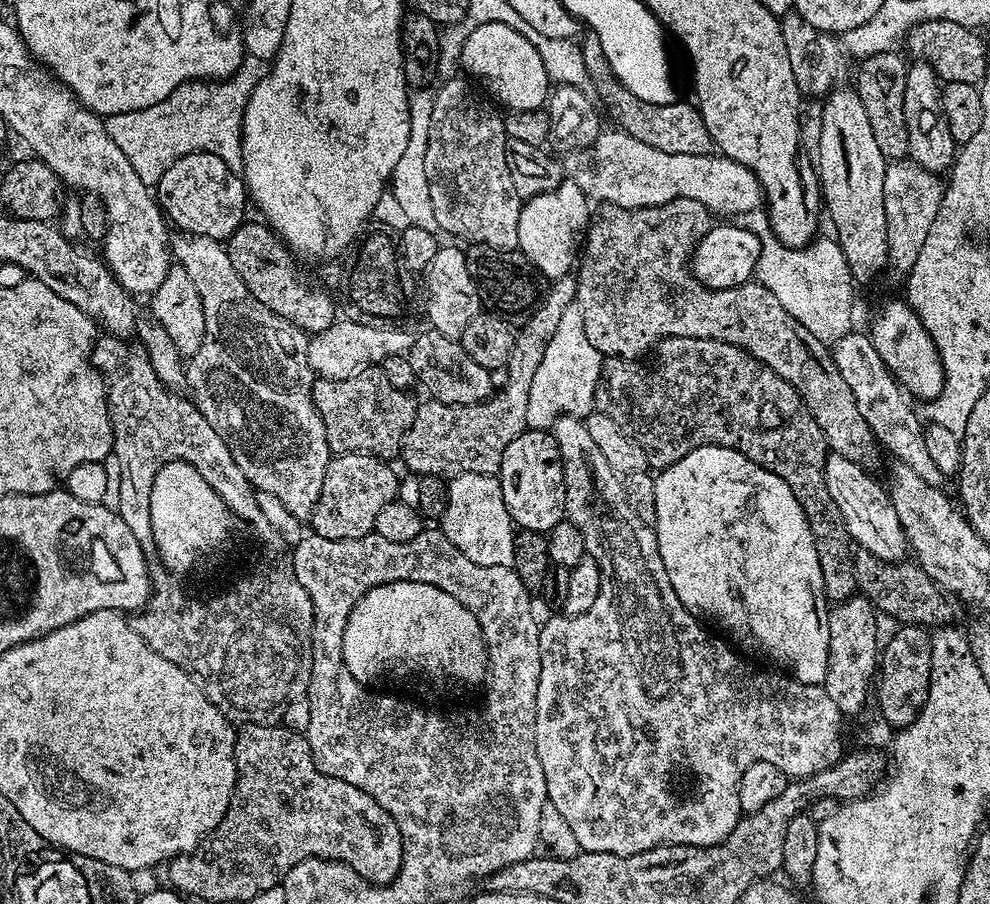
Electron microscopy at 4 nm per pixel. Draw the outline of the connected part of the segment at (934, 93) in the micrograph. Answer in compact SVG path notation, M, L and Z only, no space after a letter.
M921 60L909 63L906 74L906 106L904 107L908 156L914 163L933 170L951 169L952 161L955 160L958 151L956 139L950 134L950 126L942 110L941 91L942 81L931 66Z

